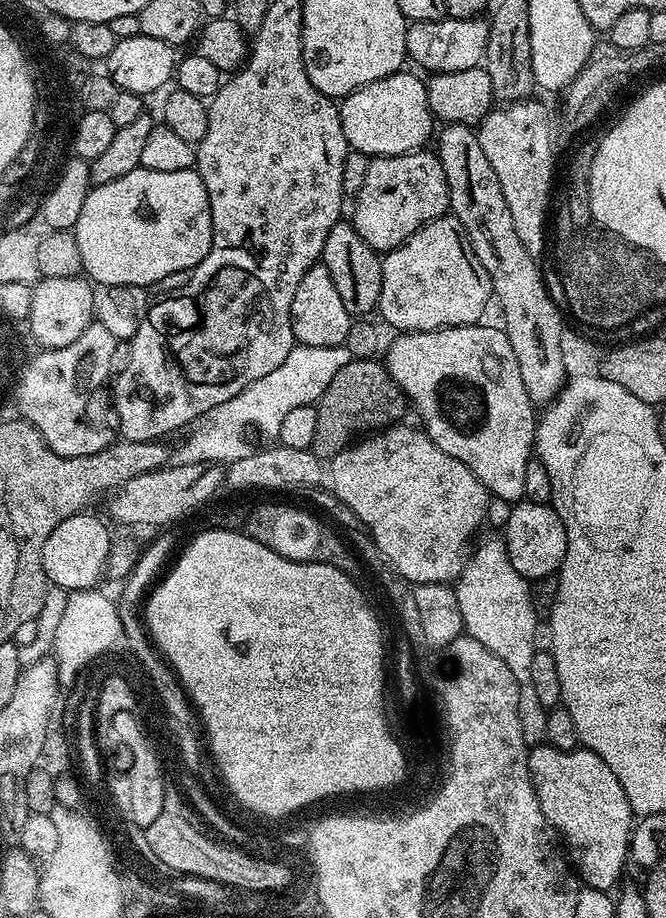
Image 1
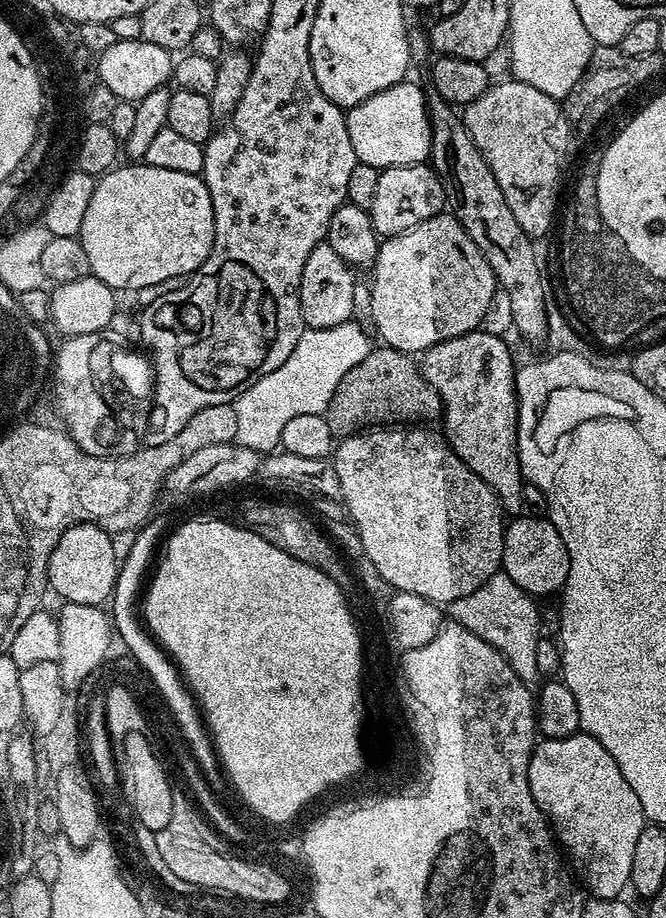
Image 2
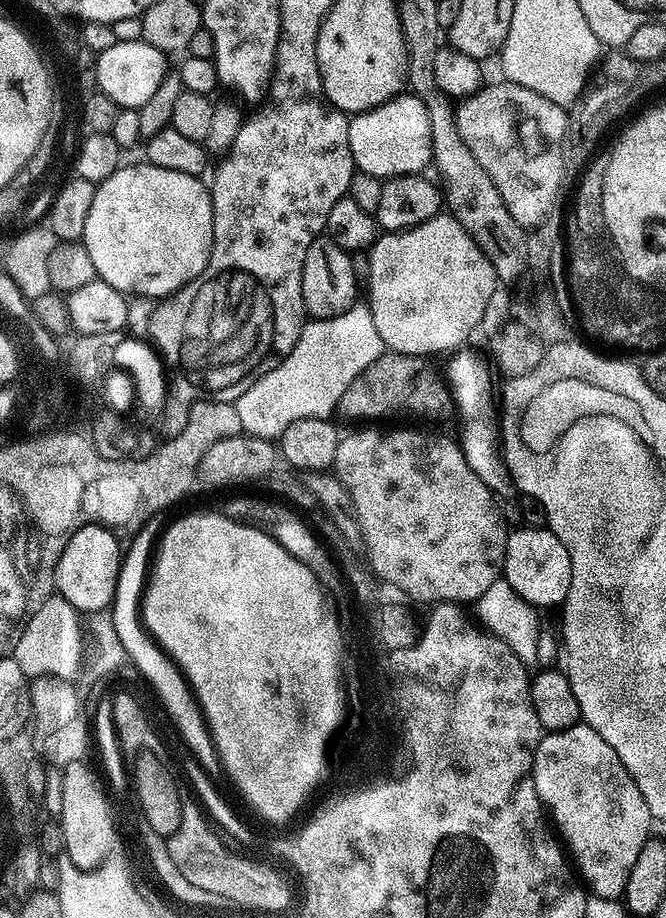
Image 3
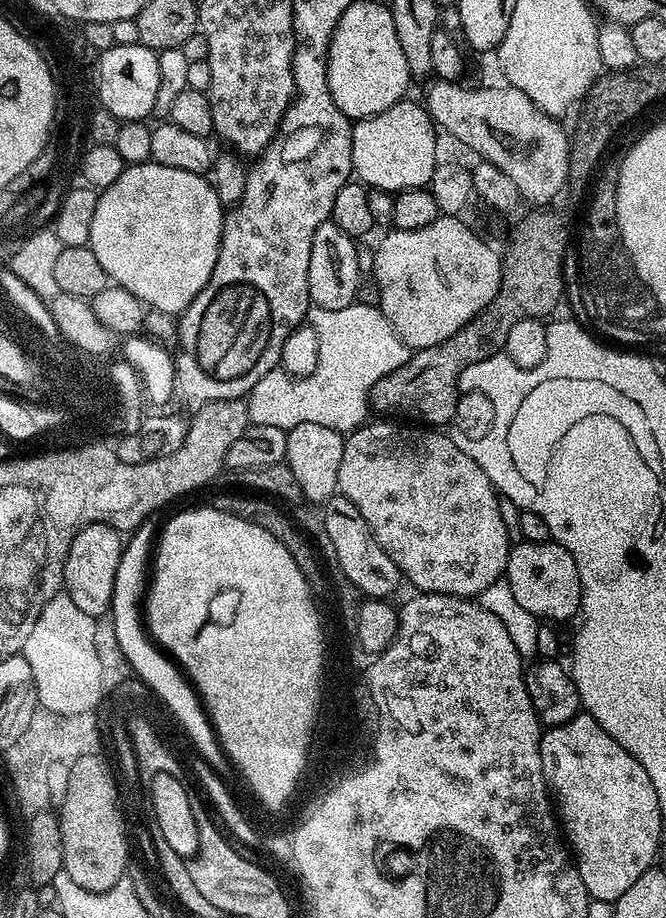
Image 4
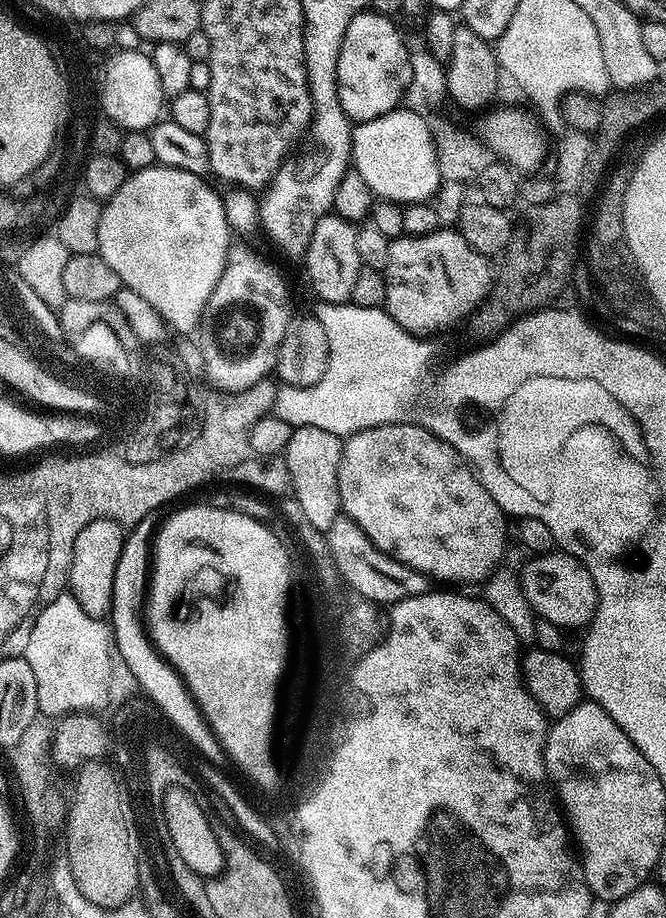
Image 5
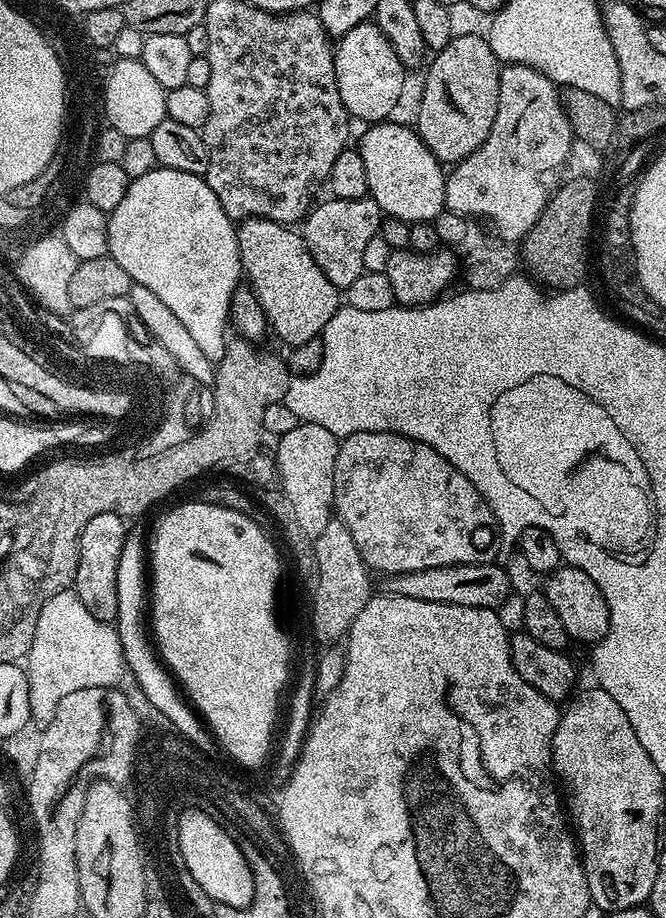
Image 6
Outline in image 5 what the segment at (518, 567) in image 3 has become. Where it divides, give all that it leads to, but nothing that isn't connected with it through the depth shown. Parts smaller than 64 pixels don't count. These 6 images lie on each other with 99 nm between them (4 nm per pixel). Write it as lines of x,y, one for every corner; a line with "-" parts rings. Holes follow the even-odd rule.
559,550
547,552
544,556
533,555
529,560
532,561
525,566
524,572
519,573
519,578
535,615
546,622
554,622
554,626
561,630
587,629
598,603
596,583
588,567

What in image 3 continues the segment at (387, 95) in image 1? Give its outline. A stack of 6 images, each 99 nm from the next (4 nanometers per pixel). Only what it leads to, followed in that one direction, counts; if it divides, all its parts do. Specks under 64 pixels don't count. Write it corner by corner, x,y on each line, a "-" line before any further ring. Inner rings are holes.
401,94
368,112
355,113
348,121
348,133
352,161
365,176
415,176
432,164
430,114
414,95

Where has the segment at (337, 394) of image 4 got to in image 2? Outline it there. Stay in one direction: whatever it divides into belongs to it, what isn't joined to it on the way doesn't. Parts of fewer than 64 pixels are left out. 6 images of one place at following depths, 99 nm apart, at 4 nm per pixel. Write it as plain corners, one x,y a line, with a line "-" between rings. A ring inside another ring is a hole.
356,322
329,328
305,327
302,338
298,338
298,346
294,346
294,354
290,354
278,370
270,370
259,384
235,400
238,414
235,443
261,454
273,451
279,445
282,429
290,418
298,418
298,414
322,414
327,410
338,382
342,382
342,378
346,378
362,358
366,358
368,351
368,336

